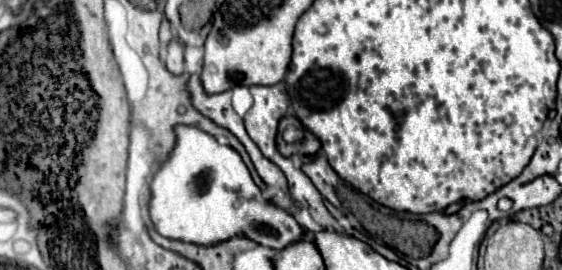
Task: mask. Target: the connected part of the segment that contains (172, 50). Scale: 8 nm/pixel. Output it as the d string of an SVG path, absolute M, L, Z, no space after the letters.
M172 39L166 49L166 61L164 61L172 75L182 75L182 69L184 69L182 53L184 53L184 47L176 39Z

